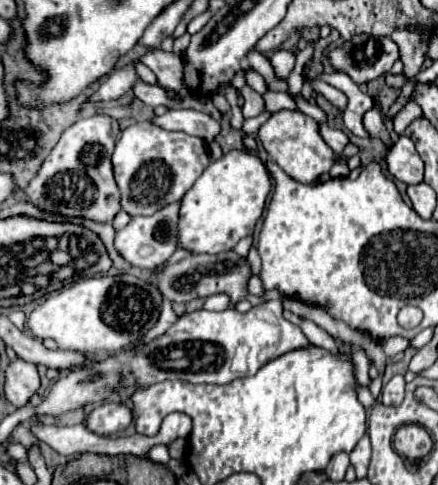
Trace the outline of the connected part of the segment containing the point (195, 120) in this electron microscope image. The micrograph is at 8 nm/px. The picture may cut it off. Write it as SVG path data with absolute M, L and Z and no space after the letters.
M167 110L163 116L153 116L151 122L167 130L199 136L205 142L211 142L221 134L221 124L217 120L195 110Z

